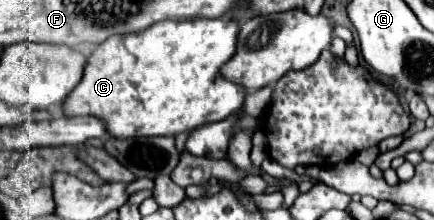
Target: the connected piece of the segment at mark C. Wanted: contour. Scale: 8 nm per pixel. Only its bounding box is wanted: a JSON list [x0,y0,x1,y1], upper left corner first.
[64,19,248,137]

